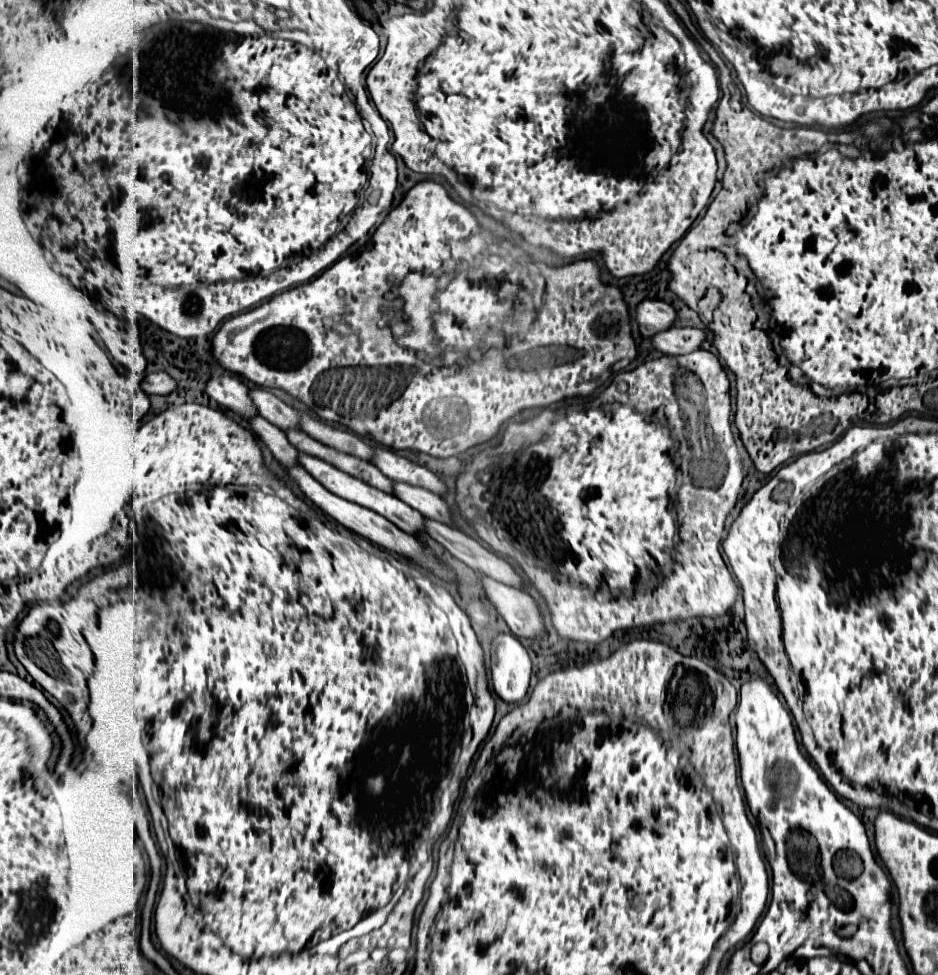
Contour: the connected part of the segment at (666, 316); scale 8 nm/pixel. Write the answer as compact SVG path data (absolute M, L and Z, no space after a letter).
M646 299L636 307L636 323L642 337L652 337L656 331L664 331L672 325L676 317L676 311L672 305L658 301L658 299Z

